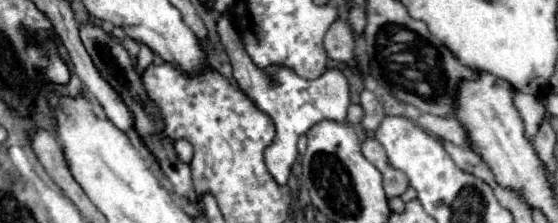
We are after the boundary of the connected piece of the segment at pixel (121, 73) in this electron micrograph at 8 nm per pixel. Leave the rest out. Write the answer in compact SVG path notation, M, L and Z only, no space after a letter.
M84 22L80 24L80 40L86 48L86 52L90 54L96 70L100 72L100 76L114 88L114 92L122 98L122 102L128 106L128 110L134 116L134 134L140 140L140 146L152 154L152 158L158 162L162 174L166 176L166 180L170 182L174 194L178 194L180 198L186 198L188 202L198 202L198 194L194 190L192 184L192 174L190 174L190 166L186 162L182 162L174 150L174 140L164 132L166 130L166 122L162 118L162 112L158 108L158 104L148 96L142 76L136 70L130 54L126 48L122 48L122 44L118 44L118 40L112 34L106 34L102 30L102 26L94 24L94 22Z

